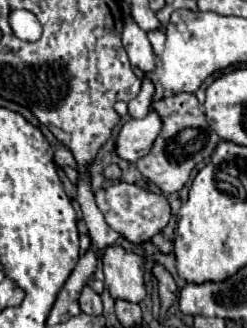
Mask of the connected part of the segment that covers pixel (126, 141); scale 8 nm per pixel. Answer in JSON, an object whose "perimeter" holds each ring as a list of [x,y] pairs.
{"perimeter":[[[151,111],[143,119],[129,119],[117,137],[119,157],[131,163],[145,157],[151,151],[159,131],[161,131],[161,117],[155,111]]]}

